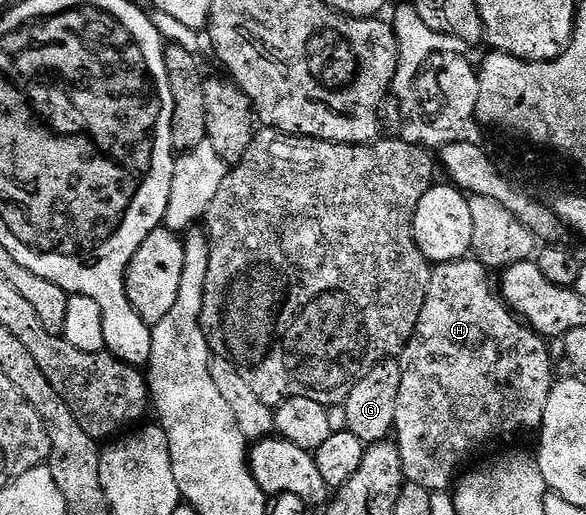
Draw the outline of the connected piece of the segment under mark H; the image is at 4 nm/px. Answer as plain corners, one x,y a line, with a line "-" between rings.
475,257
456,259
452,263
437,263
432,268
430,289
426,289
426,305
422,305
422,317
418,317
418,325
410,337
410,341
400,352
398,362
402,369
402,389
398,389
398,413
394,413
394,442
402,457
402,473
407,482
422,485
422,489
430,492
447,492
457,478
456,470
464,463
467,455
475,453
479,447
492,443
495,439
504,439
507,435
516,435
519,431
535,432
542,425
542,417
546,413
546,400
550,397
550,389
554,382
552,362
554,356
550,350
549,340
533,331
507,303
493,272
482,265

